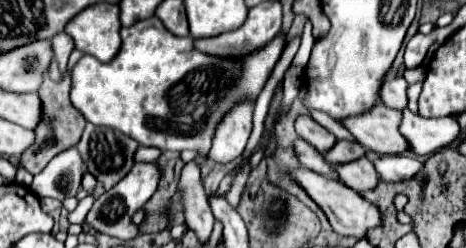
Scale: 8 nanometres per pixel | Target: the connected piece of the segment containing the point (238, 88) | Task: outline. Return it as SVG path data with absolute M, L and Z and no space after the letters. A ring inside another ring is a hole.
M155 16L135 22L129 28L121 28L121 50L117 56L101 64L97 58L85 54L71 70L71 104L85 116L87 122L95 126L117 128L123 134L135 138L141 146L155 146L161 150L197 150L201 158L207 156L211 148L211 138L215 134L217 122L239 102L255 102L263 90L273 66L277 64L285 38L279 34L257 54L243 60L221 60L193 50L193 38L179 38L171 34L161 20Z

